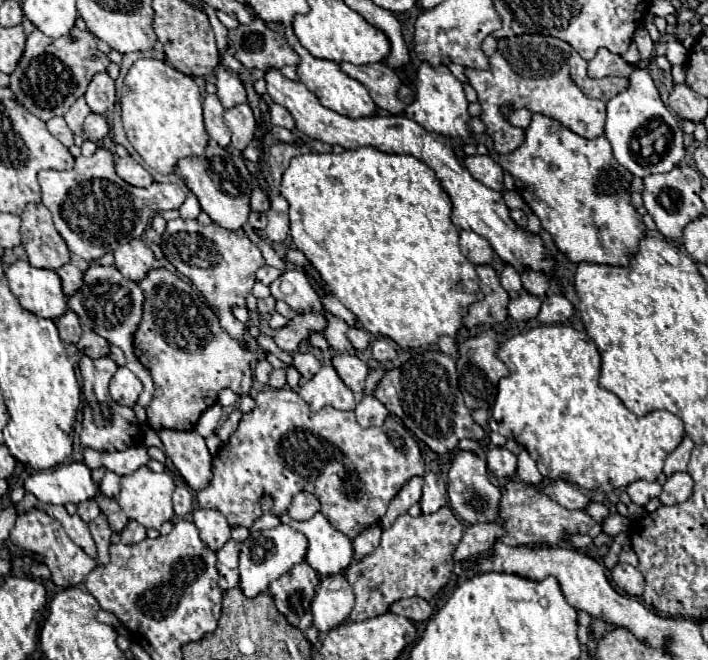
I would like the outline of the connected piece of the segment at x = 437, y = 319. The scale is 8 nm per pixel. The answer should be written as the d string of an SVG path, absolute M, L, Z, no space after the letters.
M373 147L339 155L307 153L291 159L279 191L289 201L293 243L369 333L389 337L399 347L437 345L441 335L457 337L465 327L469 305L483 299L475 265L459 247L459 229L451 221L451 199L435 173L419 159L381 153Z

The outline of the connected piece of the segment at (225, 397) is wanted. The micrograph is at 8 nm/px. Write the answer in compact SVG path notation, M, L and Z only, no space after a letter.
M223 389L223 391L219 393L219 397L217 397L217 405L219 405L219 407L231 407L231 405L235 405L237 401L239 401L239 395L233 393L231 389Z

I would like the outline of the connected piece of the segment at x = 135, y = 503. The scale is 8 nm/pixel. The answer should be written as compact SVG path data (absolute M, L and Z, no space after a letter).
M139 467L135 473L121 477L121 493L117 497L117 503L129 519L141 523L147 529L161 529L161 525L171 521L175 515L171 503L173 489L175 483L167 473L153 473L147 467Z

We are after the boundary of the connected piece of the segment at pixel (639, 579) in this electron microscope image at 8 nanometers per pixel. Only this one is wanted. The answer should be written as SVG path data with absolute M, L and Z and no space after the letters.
M617 563L615 569L611 571L611 579L627 595L639 597L643 593L643 589L645 589L643 575L629 563Z

